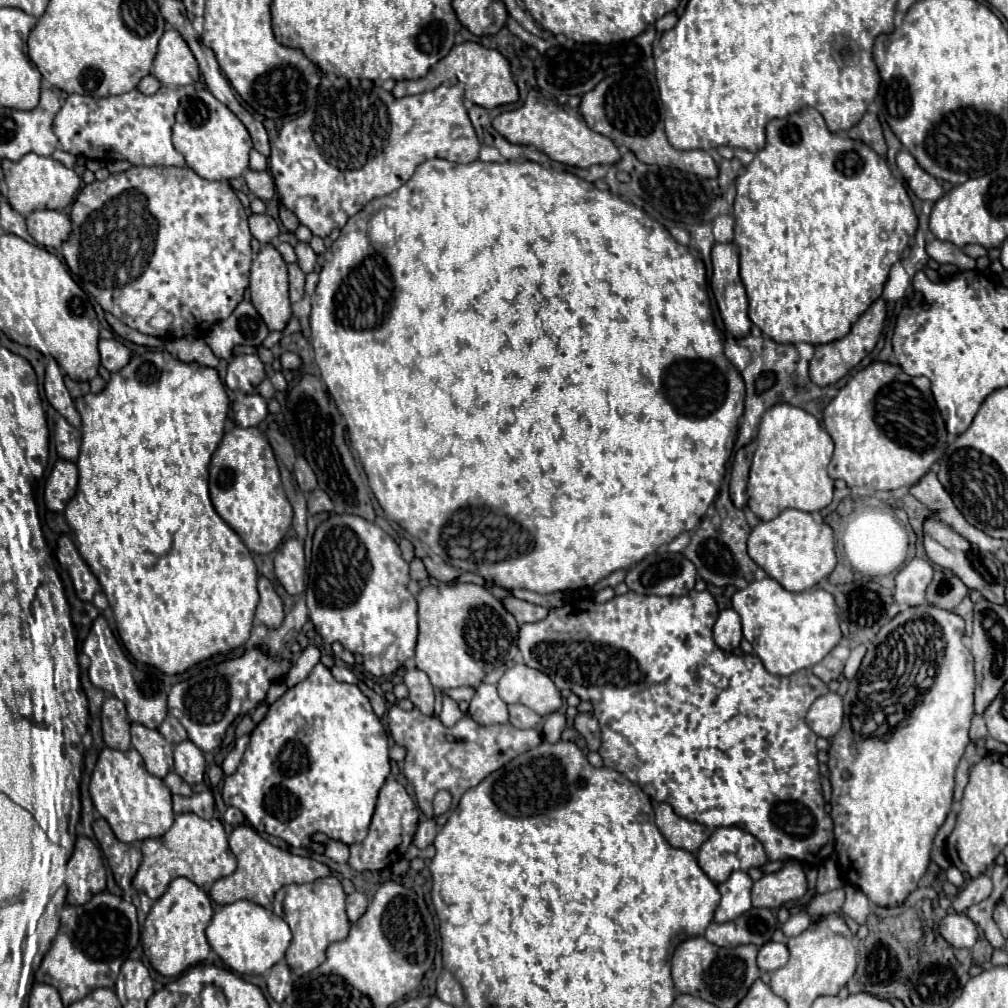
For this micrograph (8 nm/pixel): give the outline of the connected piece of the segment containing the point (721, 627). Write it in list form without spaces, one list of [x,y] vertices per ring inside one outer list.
[[[733,608],[721,610],[712,629],[716,645],[724,651],[732,651],[740,645],[742,629],[740,629],[740,615]]]

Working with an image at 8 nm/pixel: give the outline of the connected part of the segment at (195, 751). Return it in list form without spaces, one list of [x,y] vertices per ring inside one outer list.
[[[182,741],[174,747],[174,771],[188,785],[198,785],[204,781],[206,761],[202,751],[192,741]]]

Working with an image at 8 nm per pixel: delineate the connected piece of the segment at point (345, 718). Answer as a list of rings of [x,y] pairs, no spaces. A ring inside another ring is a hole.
[[[318,663],[304,681],[288,689],[270,705],[266,717],[250,733],[250,745],[244,751],[236,773],[224,779],[222,799],[226,807],[238,807],[254,829],[256,821],[262,821],[268,835],[280,837],[290,847],[306,847],[312,853],[324,853],[324,845],[312,841],[314,833],[324,833],[328,839],[342,841],[346,845],[366,839],[378,791],[388,773],[388,741],[380,719],[370,707],[370,699],[358,685],[338,683],[330,669]]]

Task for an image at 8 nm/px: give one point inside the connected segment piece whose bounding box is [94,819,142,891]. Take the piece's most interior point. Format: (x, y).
(124, 858)

